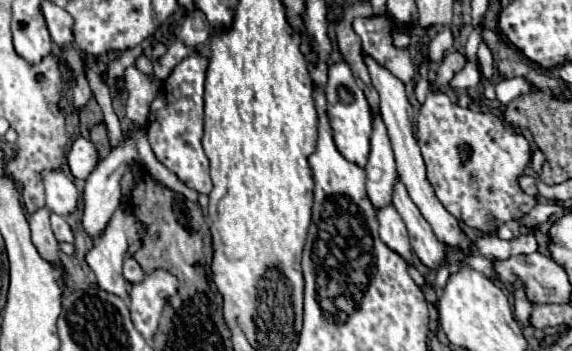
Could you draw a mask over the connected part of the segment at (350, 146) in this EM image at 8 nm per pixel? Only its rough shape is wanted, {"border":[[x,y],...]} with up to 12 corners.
{"border":[[346,61],[328,67],[326,101],[338,151],[358,167],[372,113]]}

